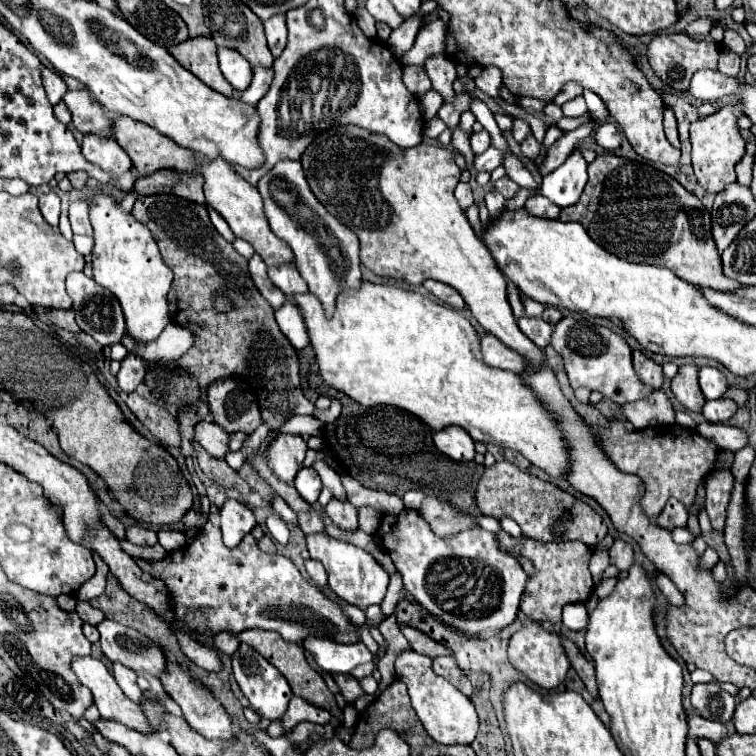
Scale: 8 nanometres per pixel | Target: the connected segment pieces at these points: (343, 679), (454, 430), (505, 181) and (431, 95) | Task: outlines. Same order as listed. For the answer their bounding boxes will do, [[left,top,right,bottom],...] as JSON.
[[334,675,364,705],[434,427,474,461],[494,177,518,197],[420,89,444,121]]

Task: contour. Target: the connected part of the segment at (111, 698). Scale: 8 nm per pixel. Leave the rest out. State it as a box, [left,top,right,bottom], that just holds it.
[72,655,152,733]

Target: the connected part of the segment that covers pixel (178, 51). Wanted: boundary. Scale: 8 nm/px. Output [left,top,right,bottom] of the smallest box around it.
[170,37,234,97]

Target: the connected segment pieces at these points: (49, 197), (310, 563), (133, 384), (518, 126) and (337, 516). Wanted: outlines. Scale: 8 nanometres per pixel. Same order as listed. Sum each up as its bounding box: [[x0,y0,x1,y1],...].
[[40,191,60,227],[306,559,328,589],[116,353,144,393],[512,119,530,143],[324,499,358,531]]

